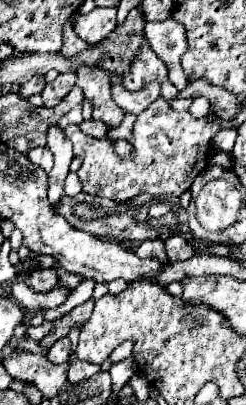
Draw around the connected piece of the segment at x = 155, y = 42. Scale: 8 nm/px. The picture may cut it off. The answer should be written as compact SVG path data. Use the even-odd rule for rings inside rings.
M170 17L166 21L146 23L144 33L146 33L146 39L148 39L152 51L160 59L164 59L164 63L168 67L168 79L176 85L178 93L182 93L182 89L186 89L186 85L188 85L188 79L180 65L180 57L188 49L184 27Z

